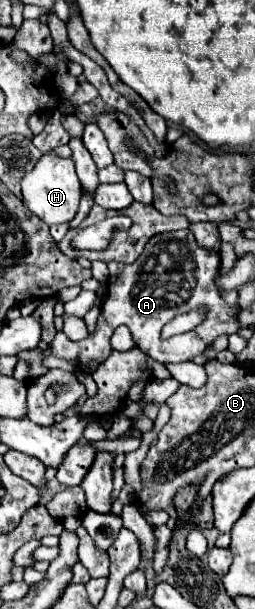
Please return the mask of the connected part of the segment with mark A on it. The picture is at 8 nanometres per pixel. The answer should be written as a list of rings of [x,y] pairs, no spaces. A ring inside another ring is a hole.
[[[189,228],[169,232],[169,234],[157,234],[149,238],[145,244],[143,254],[133,264],[123,262],[107,262],[109,266],[109,282],[107,282],[107,298],[103,302],[103,310],[99,314],[95,332],[89,334],[81,342],[71,342],[61,330],[57,330],[55,338],[49,342],[49,350],[53,356],[63,358],[73,364],[71,372],[51,370],[45,376],[39,376],[29,382],[27,386],[27,418],[41,426],[53,426],[55,416],[65,412],[73,402],[77,402],[85,394],[85,384],[79,380],[79,368],[89,368],[91,362],[103,364],[105,358],[111,354],[109,338],[115,332],[117,326],[127,324],[127,328],[133,334],[135,344],[155,358],[157,362],[185,362],[193,356],[199,356],[209,344],[215,342],[221,334],[233,334],[239,330],[237,316],[227,306],[227,302],[221,298],[219,290],[213,284],[213,276],[221,264],[221,258],[213,250],[205,250],[197,246],[193,232]],[[195,308],[205,308],[205,320],[193,328],[191,332],[183,333],[169,338],[167,342],[161,340],[159,332],[161,328],[175,318],[177,314],[191,312]],[[51,384],[63,384],[63,392],[57,398],[57,406],[49,406],[45,400],[45,390]]]

